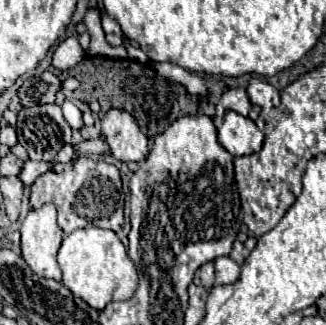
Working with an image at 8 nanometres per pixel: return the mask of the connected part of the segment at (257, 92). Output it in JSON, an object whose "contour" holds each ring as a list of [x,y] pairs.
{"contour":[[[252,79],[250,85],[248,85],[248,97],[252,99],[252,105],[258,105],[258,107],[264,107],[264,105],[280,105],[280,93],[276,87],[272,87],[270,83],[266,81],[260,81],[260,79]]]}

